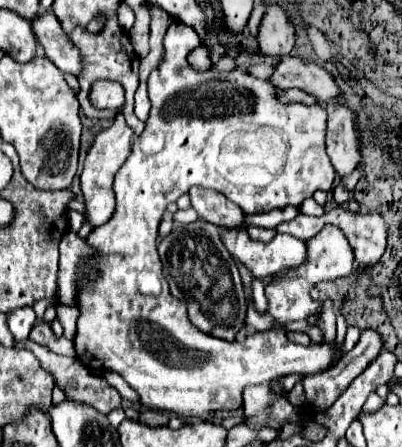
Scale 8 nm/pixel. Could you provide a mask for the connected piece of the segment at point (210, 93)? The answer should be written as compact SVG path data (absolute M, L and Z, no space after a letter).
M179 21L171 23L169 25L169 31L165 35L165 57L159 66L154 69L147 80L149 85L149 99L153 103L151 107L151 113L149 113L149 119L145 123L145 131L139 135L139 139L133 143L133 151L129 155L129 159L125 161L125 165L119 169L119 173L115 175L115 195L117 195L117 209L113 213L113 217L101 225L101 227L95 227L91 231L91 235L87 237L89 245L95 247L95 254L93 257L89 257L85 262L86 265L81 266L81 271L87 271L87 269L93 268L96 270L97 281L89 281L85 279L85 285L79 293L79 301L77 301L77 307L81 311L79 315L79 321L77 321L77 335L75 335L75 351L77 351L77 359L85 365L85 367L91 367L91 369L103 369L103 371L115 371L119 373L139 395L139 401L143 407L151 407L155 411L169 411L169 413L175 413L175 415L181 415L181 417L203 417L207 413L213 413L213 411L235 411L235 407L199 407L199 404L226 404L226 405L242 405L242 392L247 385L263 385L263 383L271 383L275 379L281 379L281 377L287 377L287 375L293 375L293 373L299 373L299 375L315 375L319 371L325 371L327 367L331 367L331 363L337 361L339 355L351 351L351 347L355 347L355 343L359 341L359 329L357 327L347 327L347 333L345 333L345 341L339 345L339 343L327 343L323 341L320 344L311 343L311 345L297 345L297 343L291 343L283 331L283 327L273 327L271 331L263 331L263 333L255 333L251 337L247 337L243 343L229 343L229 341L221 341L221 339L215 339L211 335L205 335L201 331L197 331L189 319L187 319L187 309L185 309L185 303L181 303L179 299L175 299L171 293L169 293L169 285L167 285L167 279L163 277L163 271L161 271L161 261L159 261L159 255L157 255L157 227L161 223L161 217L167 209L167 205L171 201L177 201L183 193L187 193L193 185L197 187L209 187L209 189L215 189L215 191L221 191L229 201L237 203L245 213L263 213L263 211L269 211L269 209L275 209L275 207L287 207L287 205L299 205L303 199L311 197L317 189L323 189L323 191L329 191L333 187L333 179L335 179L335 169L331 167L331 161L327 157L327 151L325 151L325 125L327 125L327 111L319 105L313 105L313 107L307 107L303 103L283 103L279 101L279 89L273 87L269 81L261 81L253 75L249 75L245 69L231 69L231 71L195 71L189 63L183 63L183 59L189 55L189 51L193 47L199 47L201 41L197 37L197 33L189 27L189 25L183 25Z

